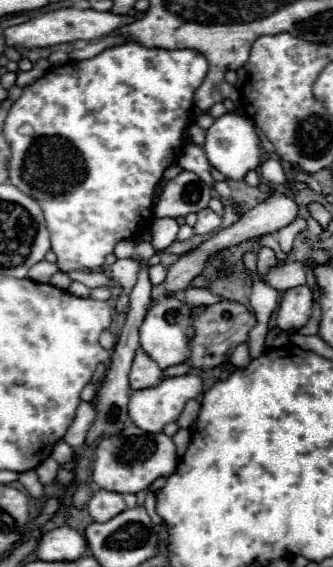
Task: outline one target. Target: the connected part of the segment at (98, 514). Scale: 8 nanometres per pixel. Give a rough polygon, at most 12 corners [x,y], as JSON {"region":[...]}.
{"region":[[99,488],[87,510],[107,522],[125,510],[121,494]]}

